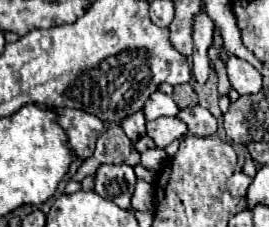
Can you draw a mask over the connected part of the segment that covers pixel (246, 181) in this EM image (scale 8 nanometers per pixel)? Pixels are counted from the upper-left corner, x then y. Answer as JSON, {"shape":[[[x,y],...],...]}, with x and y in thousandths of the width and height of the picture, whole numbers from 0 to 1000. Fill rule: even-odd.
{"shape":[[[874,749],[874,767],[866,767],[866,775],[851,784],[851,802],[844,802],[844,828],[851,828],[859,863],[888,872],[888,863],[911,863],[911,855],[918,855],[926,811],[933,811],[933,784],[911,775],[896,749]]]}

